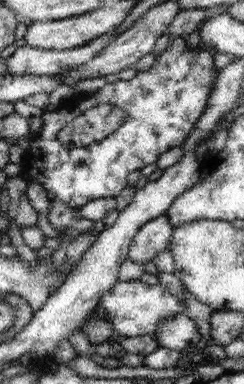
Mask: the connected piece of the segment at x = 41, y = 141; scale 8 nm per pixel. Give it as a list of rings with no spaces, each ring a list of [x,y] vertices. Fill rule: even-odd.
[[[184,35],[176,36],[169,41],[168,46],[162,54],[156,56],[151,68],[146,71],[138,71],[134,78],[122,81],[118,79],[113,83],[106,83],[96,93],[84,96],[78,104],[71,105],[70,108],[60,109],[59,111],[43,111],[42,127],[33,136],[27,153],[24,155],[21,164],[20,176],[26,182],[38,182],[48,200],[59,200],[64,205],[78,209],[100,197],[115,197],[127,188],[127,178],[130,172],[141,170],[144,166],[157,162],[161,154],[166,150],[181,146],[184,139],[194,128],[196,121],[203,115],[210,91],[214,86],[218,69],[214,66],[214,52],[208,48],[201,48],[198,45],[195,49],[188,49]],[[103,104],[116,105],[126,111],[126,120],[120,124],[116,132],[106,136],[98,142],[93,142],[86,147],[68,148],[58,141],[58,132],[70,124],[72,119],[78,114],[84,114],[88,108]]]

